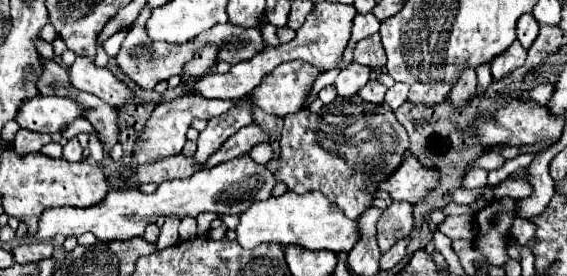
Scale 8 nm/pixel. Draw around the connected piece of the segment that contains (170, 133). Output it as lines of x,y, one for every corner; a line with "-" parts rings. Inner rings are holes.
183,96
179,100
173,100
171,104
159,104
151,118
145,124
143,134
137,138
135,148
133,148
133,160
131,160
131,172
137,170
137,166
143,164
153,164
157,160
169,158
169,156
177,156
185,144
185,134
189,124
195,118
203,118
203,120
211,120
215,116
225,114
227,110
233,108
232,100
199,100
199,96

